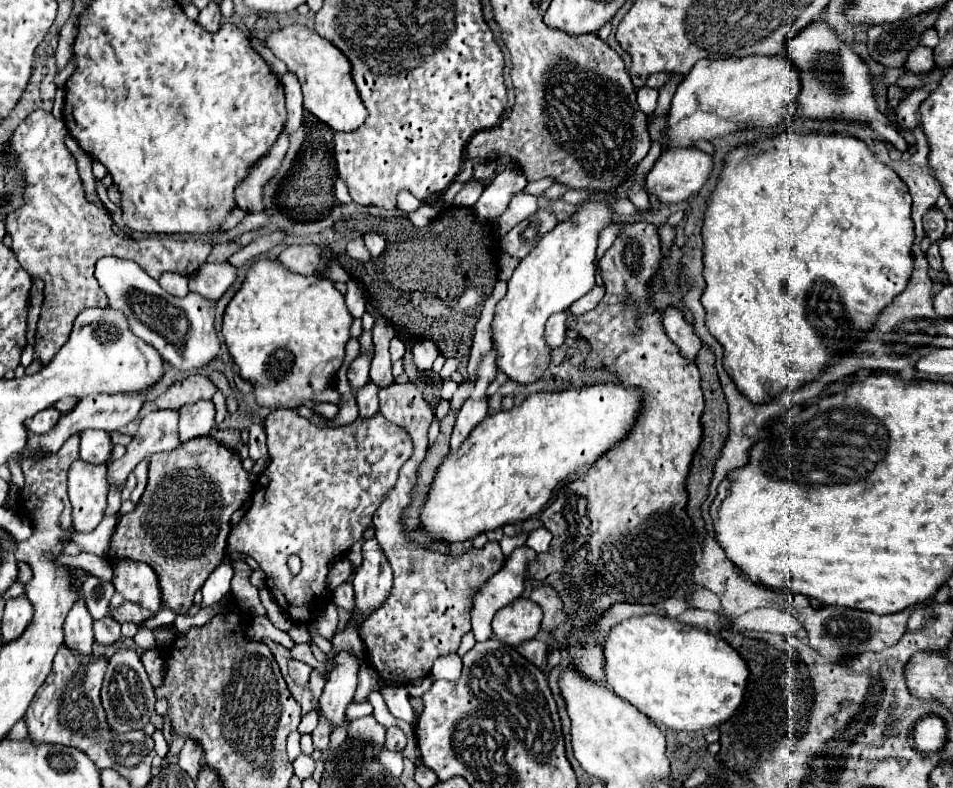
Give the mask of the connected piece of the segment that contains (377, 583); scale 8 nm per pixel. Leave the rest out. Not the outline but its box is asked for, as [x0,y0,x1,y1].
[352,539,392,613]

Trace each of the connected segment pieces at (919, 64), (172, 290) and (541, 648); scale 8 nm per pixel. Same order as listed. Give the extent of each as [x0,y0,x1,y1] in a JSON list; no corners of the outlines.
[[906,45,934,73],[158,273,190,297],[518,639,548,669]]

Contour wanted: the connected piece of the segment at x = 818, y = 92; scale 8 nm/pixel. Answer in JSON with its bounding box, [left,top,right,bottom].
[790,21,908,151]

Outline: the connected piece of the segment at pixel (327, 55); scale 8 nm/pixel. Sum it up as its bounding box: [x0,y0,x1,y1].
[266,25,366,131]

